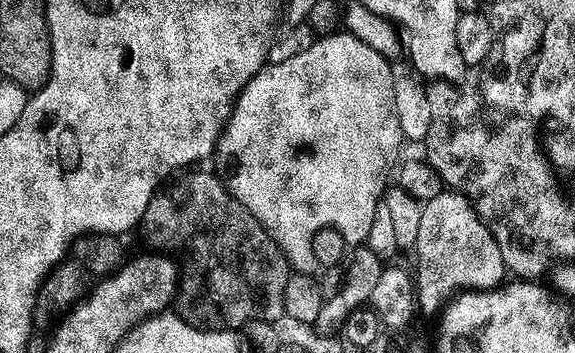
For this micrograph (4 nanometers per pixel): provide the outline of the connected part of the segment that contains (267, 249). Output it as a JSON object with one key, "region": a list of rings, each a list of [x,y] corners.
{"region":[[[198,169],[187,170],[178,177],[183,179],[175,178],[159,186],[152,201],[148,201],[140,224],[142,239],[150,246],[147,248],[173,257],[180,268],[173,310],[185,323],[199,327],[201,331],[237,332],[252,321],[277,324],[278,318],[281,320],[284,315],[284,285],[288,285],[292,273],[290,264],[276,241],[272,241],[270,232],[230,195],[225,182],[215,172],[214,176],[210,171],[194,170]]]}

